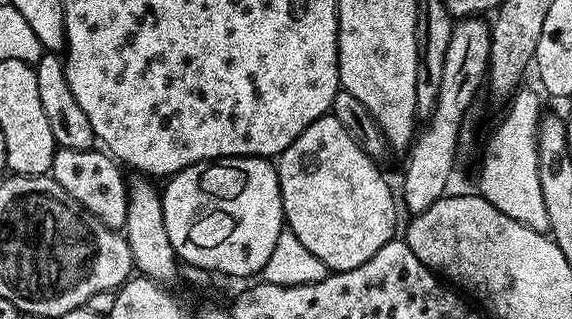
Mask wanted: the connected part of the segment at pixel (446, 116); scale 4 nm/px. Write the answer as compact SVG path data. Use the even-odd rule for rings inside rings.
M470 16L460 19L454 25L451 32L451 44L447 44L447 60L443 62L443 81L439 88L439 100L435 104L435 112L420 127L415 141L408 151L409 159L405 162L405 179L399 186L399 198L409 209L410 215L422 214L431 208L441 198L446 197L449 181L453 178L453 169L457 166L457 145L461 142L461 125L465 122L465 117L469 114L469 109L473 106L473 101L477 98L477 93L486 85L489 72L489 53L491 52L491 36L489 31L490 23L481 16Z

